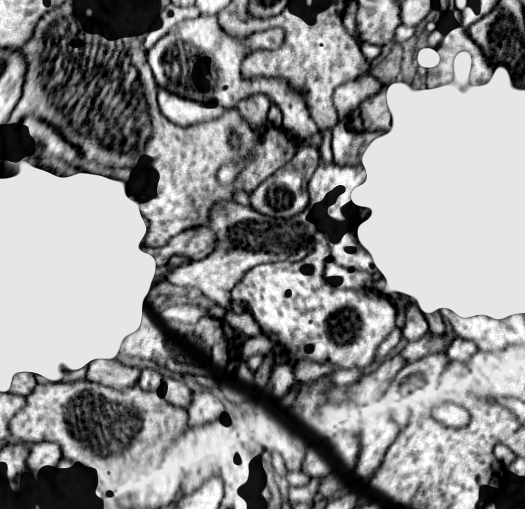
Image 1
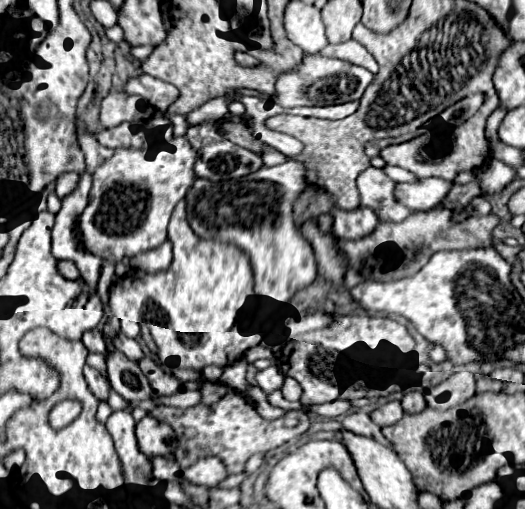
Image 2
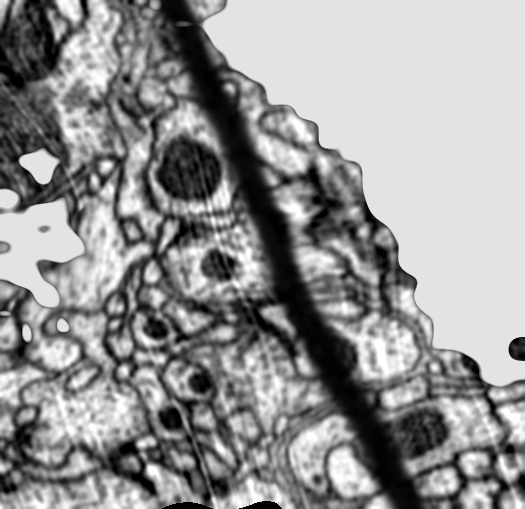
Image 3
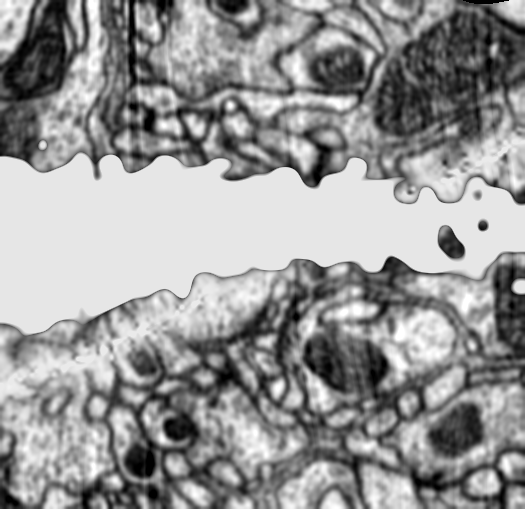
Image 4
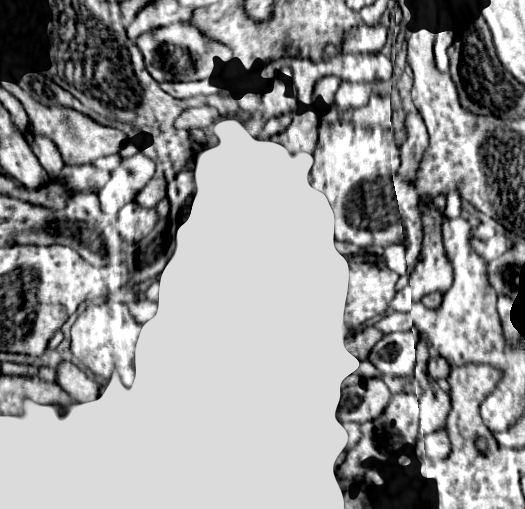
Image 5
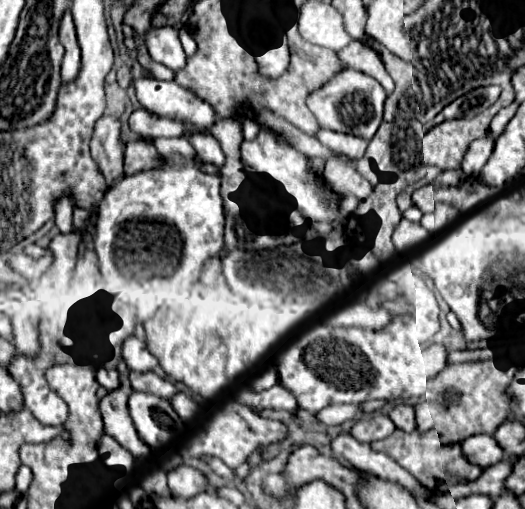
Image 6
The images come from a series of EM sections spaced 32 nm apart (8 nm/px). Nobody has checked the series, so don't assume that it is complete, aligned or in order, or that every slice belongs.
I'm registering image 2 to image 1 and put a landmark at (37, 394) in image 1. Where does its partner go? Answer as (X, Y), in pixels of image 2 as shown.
(523, 405)

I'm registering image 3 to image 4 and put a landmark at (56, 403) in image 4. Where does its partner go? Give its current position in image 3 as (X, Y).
(81, 378)

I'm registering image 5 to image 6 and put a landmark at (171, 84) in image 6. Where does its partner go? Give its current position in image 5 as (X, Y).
(357, 25)

